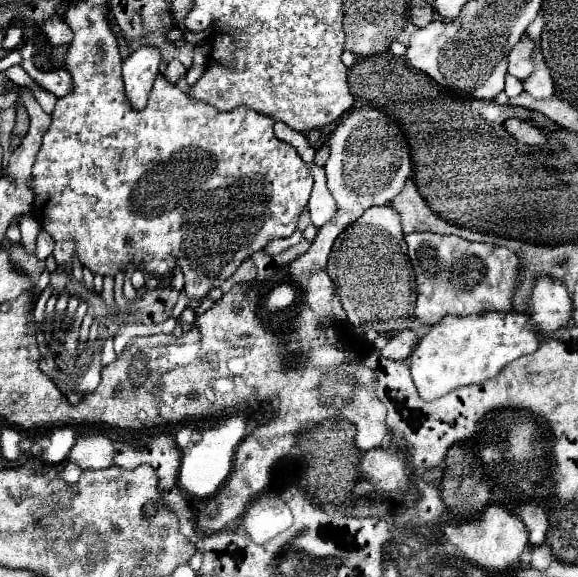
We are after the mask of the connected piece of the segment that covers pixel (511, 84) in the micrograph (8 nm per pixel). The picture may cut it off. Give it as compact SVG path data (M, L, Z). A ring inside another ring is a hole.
M506 74L506 96L508 98L514 98L514 96L518 96L520 92L522 92L522 82L518 82L518 78L514 78L514 76L510 76L510 74Z

